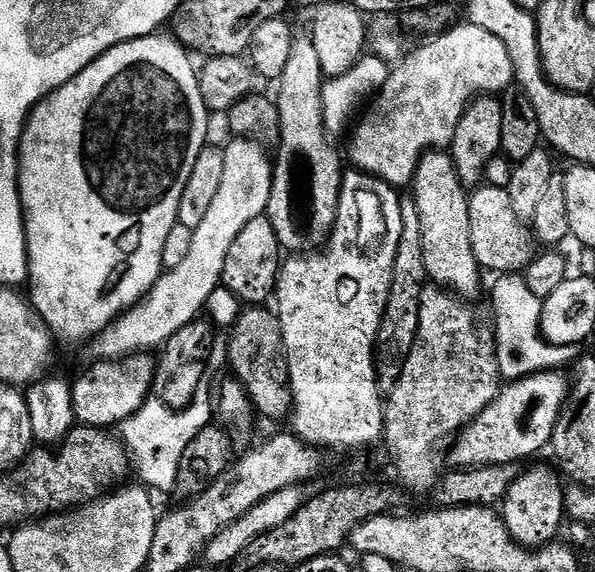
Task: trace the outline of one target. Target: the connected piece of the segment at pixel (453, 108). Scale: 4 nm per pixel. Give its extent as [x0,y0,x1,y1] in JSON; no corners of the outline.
[349,23,514,187]

